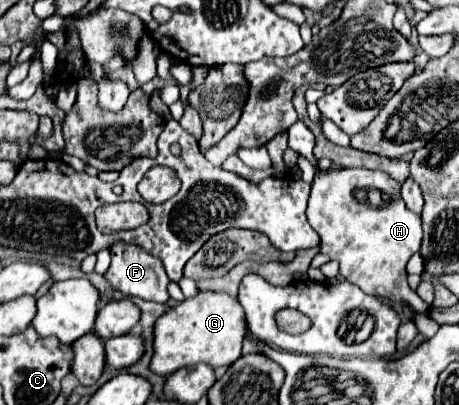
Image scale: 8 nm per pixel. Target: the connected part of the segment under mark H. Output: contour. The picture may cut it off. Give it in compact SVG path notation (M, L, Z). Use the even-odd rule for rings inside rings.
M317 168L311 195L307 203L307 219L321 237L321 253L341 263L341 275L361 291L381 299L407 303L417 313L426 313L431 305L425 303L407 285L405 265L421 247L421 217L405 207L401 185L383 171L371 169L337 169L324 173ZM377 189L387 193L389 201L371 207L357 193Z

